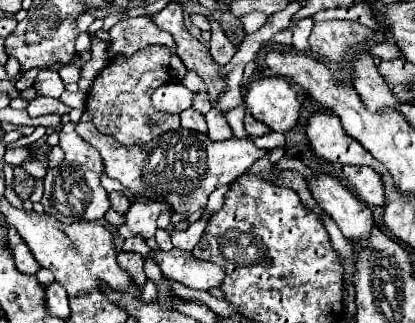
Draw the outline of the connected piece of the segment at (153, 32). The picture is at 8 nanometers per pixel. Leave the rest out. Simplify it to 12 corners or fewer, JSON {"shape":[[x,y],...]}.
{"shape":[[151,17],[119,21],[109,31],[109,57],[131,57],[149,45],[177,55],[171,33]]}

